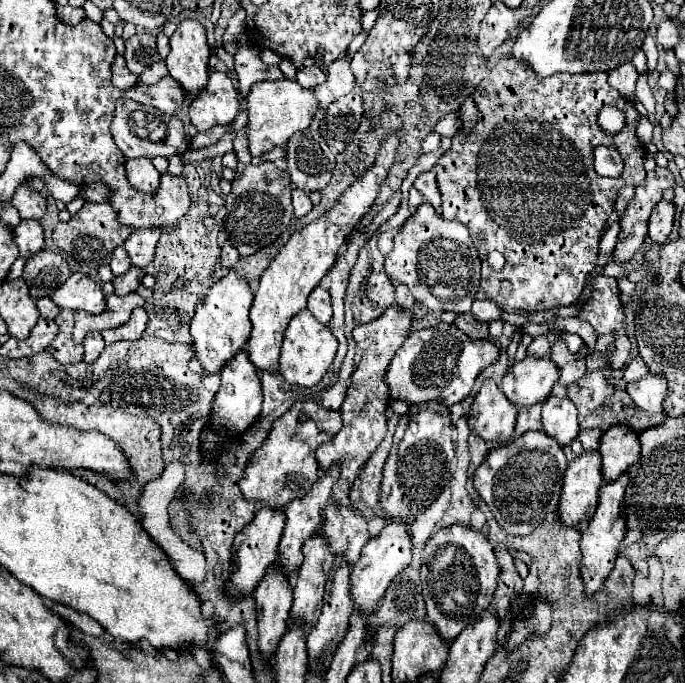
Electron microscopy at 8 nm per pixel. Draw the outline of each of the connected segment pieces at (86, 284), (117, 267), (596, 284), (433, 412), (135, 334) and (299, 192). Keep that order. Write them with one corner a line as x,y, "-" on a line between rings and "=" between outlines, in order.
73,273
61,287
55,289
51,299
61,309
83,309
93,315
99,315
105,309
101,287
83,273
=
117,247
117,249
113,251
113,257
111,257
109,267
111,267
111,271
113,271
115,277
123,275
123,273
131,267
131,263
129,263
129,259
127,259
127,251
125,251
123,247
=
597,277
591,283
593,291
579,311
579,319
591,323
597,335
613,333
613,360
608,360
608,370
614,372
625,368
629,361
631,343
625,333
625,313
619,301
619,287
615,277
=
413,405
397,423
393,435
393,447
383,467
379,505
383,513
389,513
389,521
411,525
415,517
429,507
445,489
445,481
451,481
451,461
455,457
451,439
449,413
437,411
445,407
435,405
=
135,309
131,319
121,325
121,327
115,327
115,329
105,329
101,335
105,339
105,345
111,345
115,341
135,341
139,339
143,333
145,333
145,327
147,327
147,313
145,309
=
293,189
293,209
295,209
295,217
303,217
311,211
311,201
307,197
307,193
303,189

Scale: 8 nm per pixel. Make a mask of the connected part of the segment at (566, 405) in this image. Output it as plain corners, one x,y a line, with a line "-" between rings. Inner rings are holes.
549,397
543,403
543,415
541,415
543,431
555,439
561,447
571,445
579,435
579,423
577,423
577,411
571,399
563,397

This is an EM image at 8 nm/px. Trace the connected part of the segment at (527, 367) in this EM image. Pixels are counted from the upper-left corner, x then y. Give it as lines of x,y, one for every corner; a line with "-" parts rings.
525,357
523,361
515,361
513,367
507,371
507,375
501,381
501,391
505,393
505,397
513,405
529,407
529,405
545,401
557,379
559,379
559,369
555,367
555,363
551,363
551,359
547,359
547,357

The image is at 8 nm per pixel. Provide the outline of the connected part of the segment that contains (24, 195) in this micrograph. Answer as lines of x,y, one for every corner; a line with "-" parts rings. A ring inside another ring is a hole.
17,187
11,203
13,207
17,207
21,219
39,221
45,215
45,199
27,187

